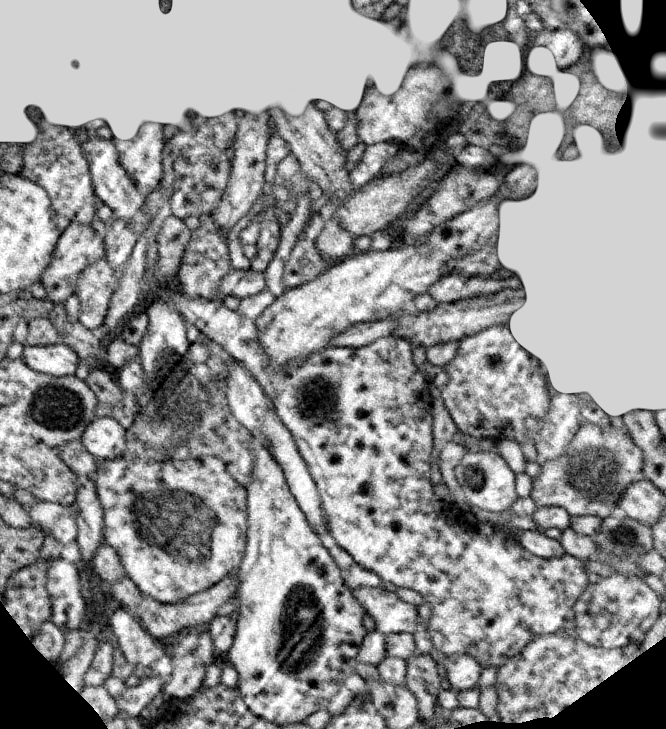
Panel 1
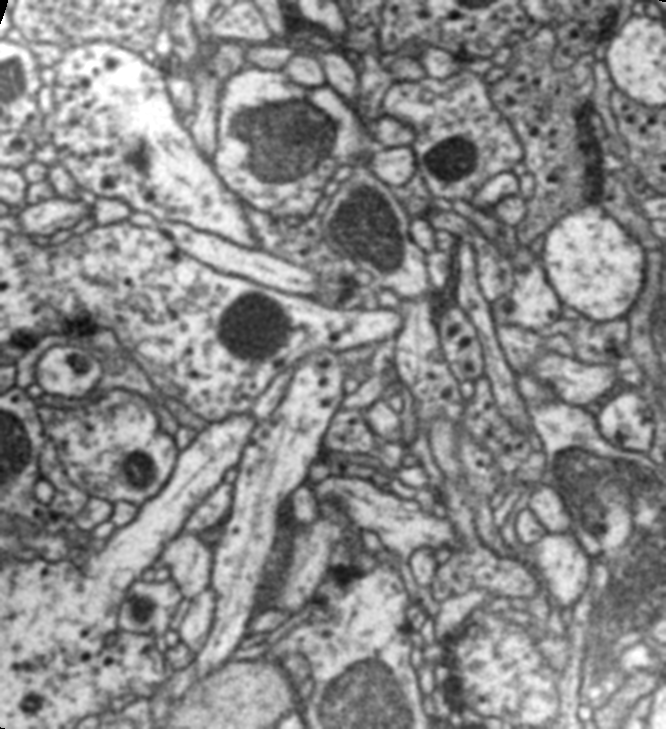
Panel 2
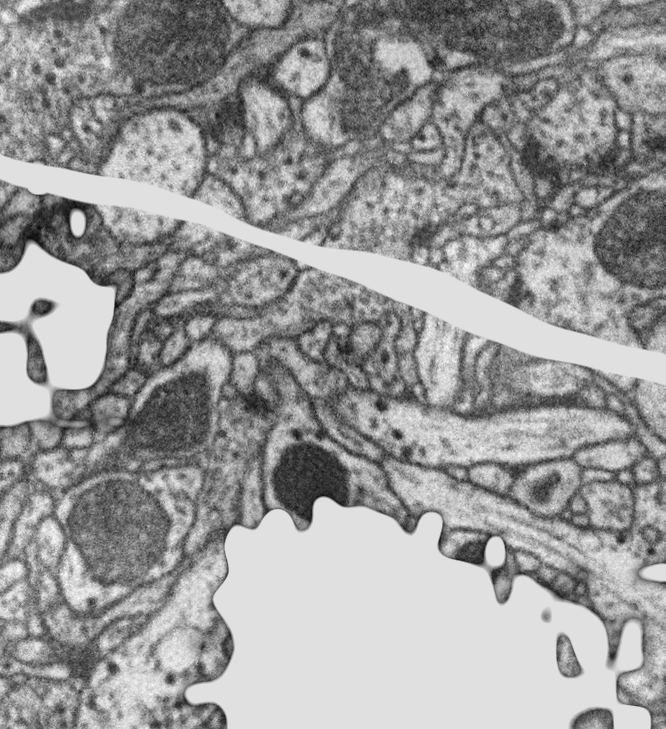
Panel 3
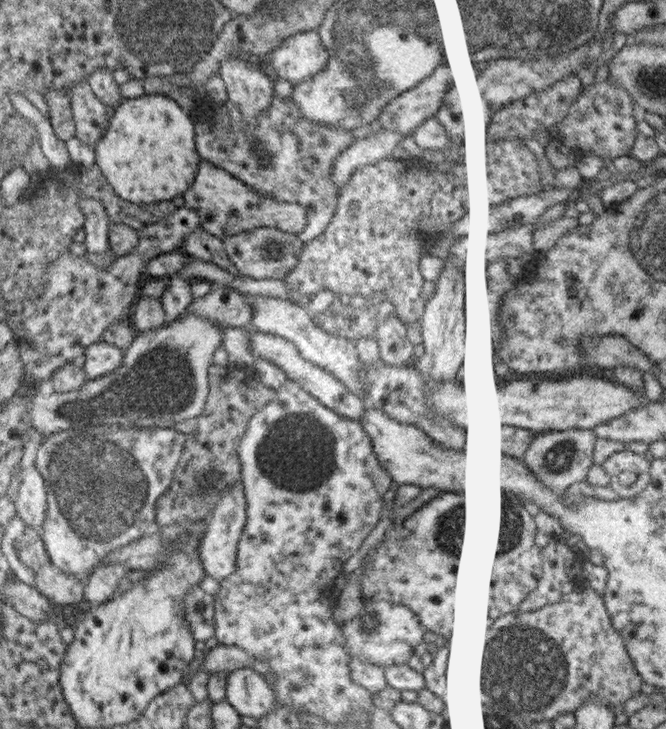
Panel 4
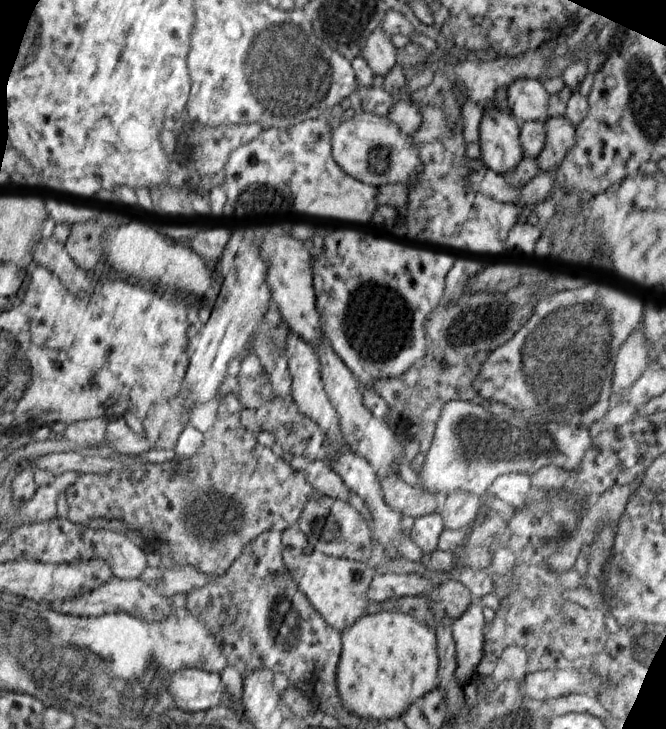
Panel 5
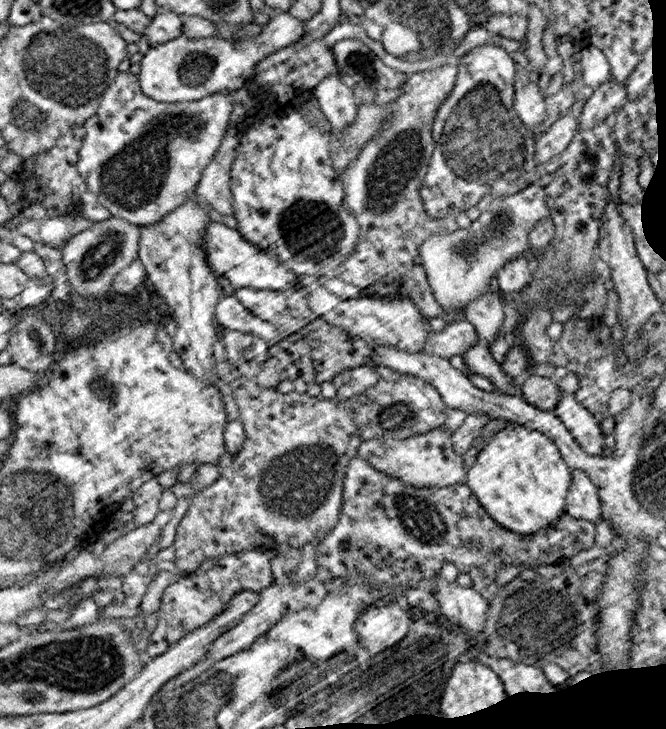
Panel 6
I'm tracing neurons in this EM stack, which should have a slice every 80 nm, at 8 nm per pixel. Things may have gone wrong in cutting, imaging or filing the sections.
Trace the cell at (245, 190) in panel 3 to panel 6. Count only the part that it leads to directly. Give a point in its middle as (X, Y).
(391, 534)

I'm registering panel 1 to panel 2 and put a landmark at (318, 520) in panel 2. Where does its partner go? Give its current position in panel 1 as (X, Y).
(386, 211)

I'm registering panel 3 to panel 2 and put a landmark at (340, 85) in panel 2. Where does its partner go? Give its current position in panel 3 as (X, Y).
(49, 496)

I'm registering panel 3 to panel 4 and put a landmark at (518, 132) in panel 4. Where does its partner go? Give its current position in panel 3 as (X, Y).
(497, 137)

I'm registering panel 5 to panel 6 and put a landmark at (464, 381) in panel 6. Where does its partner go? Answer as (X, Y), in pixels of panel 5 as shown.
(405, 544)

